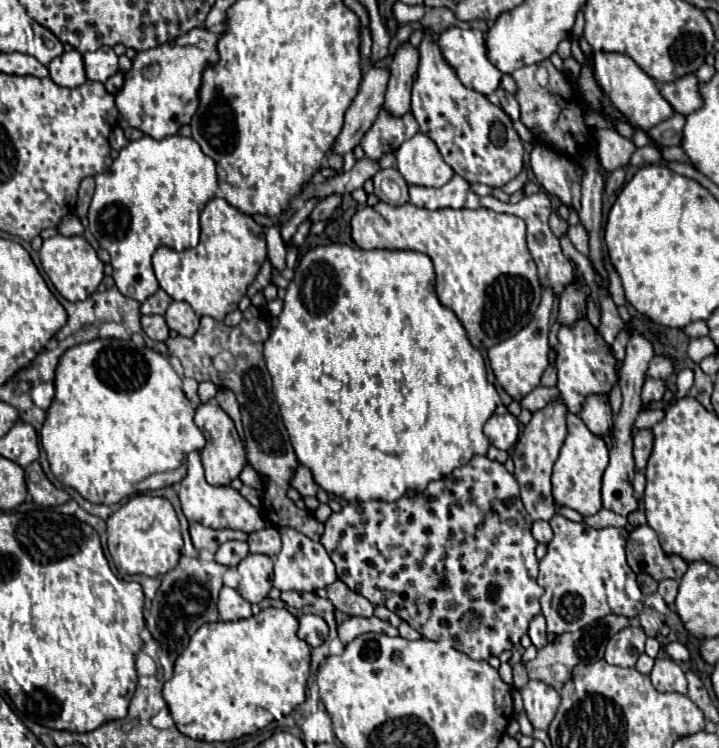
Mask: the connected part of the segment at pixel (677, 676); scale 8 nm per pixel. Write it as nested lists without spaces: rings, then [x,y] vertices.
[[[656,659],[650,671],[652,685],[660,693],[682,693],[686,695],[686,677],[684,671],[672,659]]]

